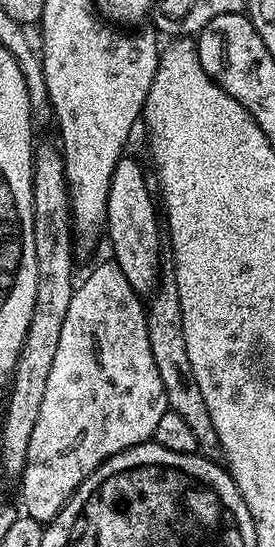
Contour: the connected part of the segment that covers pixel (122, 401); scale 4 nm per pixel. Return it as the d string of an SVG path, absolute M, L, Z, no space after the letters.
M112 261L101 263L85 280L78 282L73 288L71 306L67 308L67 317L63 321L63 329L59 336L59 345L55 352L55 361L51 365L51 373L47 376L47 389L43 392L43 405L39 408L39 417L35 420L35 430L31 433L31 445L27 445L27 465L23 469L19 486L21 486L21 505L20 510L26 516L33 518L42 525L47 525L63 509L63 505L79 489L79 485L99 465L103 465L105 459L110 459L113 455L123 453L140 443L150 442L155 433L155 425L159 425L159 420L163 413L170 410L167 393L164 391L163 380L159 377L159 371L155 367L155 360L151 355L151 344L148 341L148 329L146 319L146 304L142 296L131 289L131 284L127 282L127 277L123 277L123 269Z

